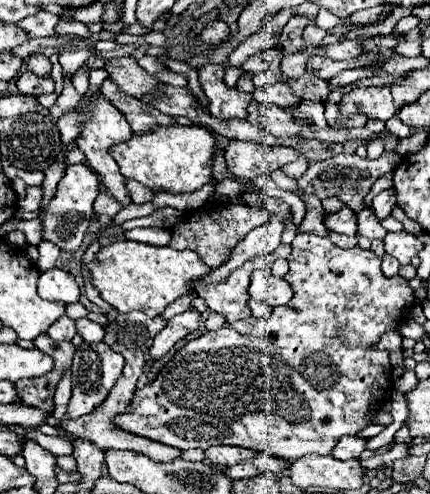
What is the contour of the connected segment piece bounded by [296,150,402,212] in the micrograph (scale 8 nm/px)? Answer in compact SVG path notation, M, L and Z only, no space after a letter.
M382 152L376 160L370 158L360 158L358 154L338 154L334 158L316 162L312 166L308 166L308 172L304 172L296 184L300 186L302 192L306 194L314 194L320 200L328 198L328 196L336 196L340 198L348 208L352 208L354 212L360 212L364 208L364 198L370 192L372 184L376 182L376 178L380 178L386 172L394 172L394 168L398 166L398 162L402 160L400 154L396 152Z

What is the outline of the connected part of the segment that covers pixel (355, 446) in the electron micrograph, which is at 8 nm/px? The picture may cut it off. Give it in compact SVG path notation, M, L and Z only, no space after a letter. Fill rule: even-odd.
M342 436L334 448L334 456L338 460L352 460L352 458L360 458L360 454L366 450L366 438L358 438L358 436Z

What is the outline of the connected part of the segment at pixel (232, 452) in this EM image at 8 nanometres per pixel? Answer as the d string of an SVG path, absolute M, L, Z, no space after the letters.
M214 446L206 450L206 458L210 458L212 464L218 464L222 468L234 466L246 458L252 458L256 452L248 448L238 448L238 446Z

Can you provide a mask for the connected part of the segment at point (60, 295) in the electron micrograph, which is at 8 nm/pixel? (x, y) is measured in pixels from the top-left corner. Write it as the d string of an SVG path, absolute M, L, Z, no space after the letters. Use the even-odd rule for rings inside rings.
M52 268L52 270L46 270L40 274L38 294L44 300L60 300L64 304L80 300L80 288L78 288L74 276L60 268Z

